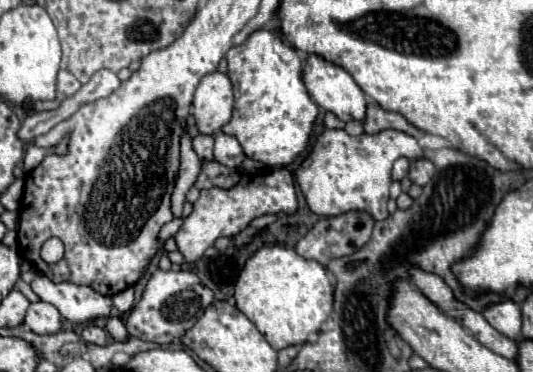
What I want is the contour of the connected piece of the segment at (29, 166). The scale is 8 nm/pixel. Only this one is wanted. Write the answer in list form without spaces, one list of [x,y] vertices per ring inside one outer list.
[[[28,145],[26,153],[24,153],[24,171],[30,173],[30,171],[44,159],[44,155],[46,155],[44,149],[40,149],[40,147],[36,147],[36,145]]]

